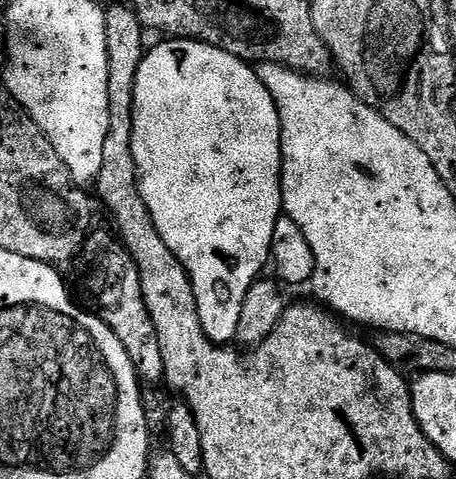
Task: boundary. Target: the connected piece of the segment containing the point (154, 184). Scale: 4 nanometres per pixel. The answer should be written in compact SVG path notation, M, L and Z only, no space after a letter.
M174 38L173 40L162 40L158 47L147 49L146 56L140 64L140 72L136 76L136 88L134 89L134 131L132 132L132 156L136 160L136 168L138 169L138 181L136 183L139 192L142 194L144 204L148 208L148 212L152 216L152 224L156 224L156 232L160 232L160 240L164 240L164 244L168 244L168 248L180 260L180 264L186 269L190 276L190 283L194 289L196 296L196 308L200 312L200 324L204 328L204 332L213 342L219 344L230 344L237 339L238 329L240 328L240 311L244 309L244 296L248 296L248 292L252 288L252 284L257 282L262 270L271 261L270 245L272 244L272 232L276 232L276 224L279 218L283 217L282 209L282 125L280 124L280 116L276 112L276 104L272 100L272 96L268 92L268 88L258 78L258 71L249 62L243 62L241 58L232 56L228 52L224 52L219 46L209 46L206 42L194 42L191 38Z

